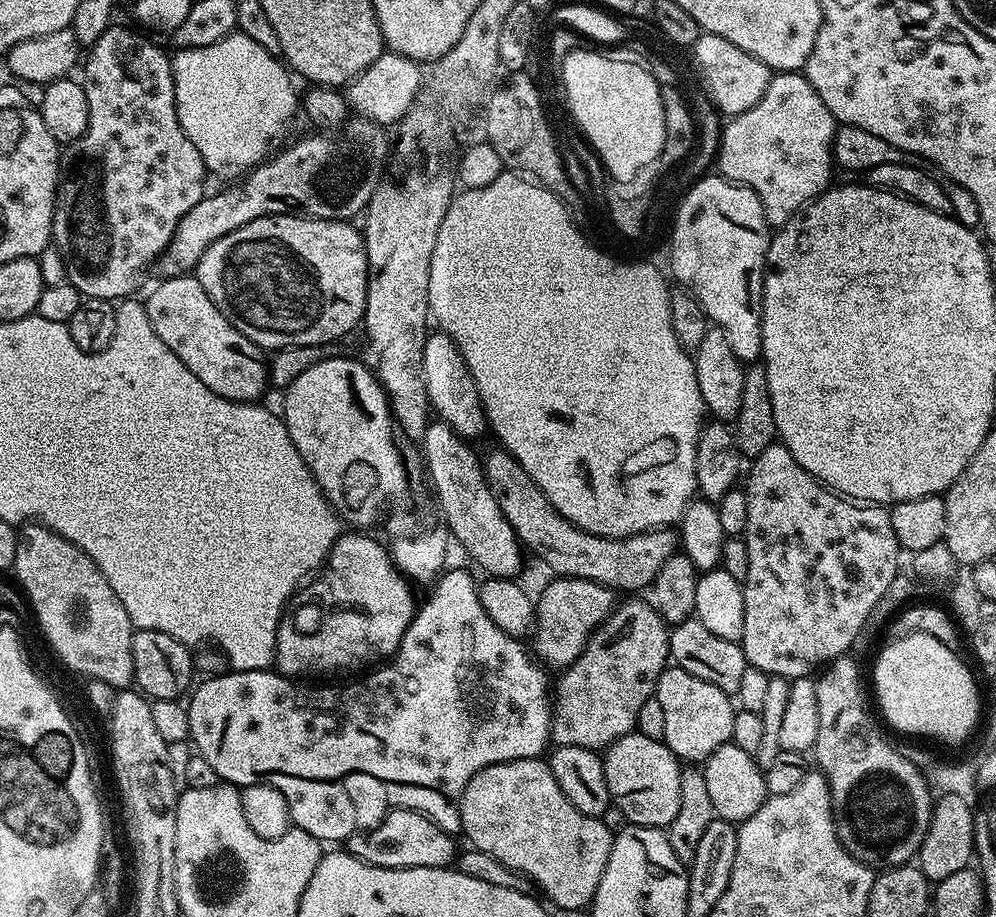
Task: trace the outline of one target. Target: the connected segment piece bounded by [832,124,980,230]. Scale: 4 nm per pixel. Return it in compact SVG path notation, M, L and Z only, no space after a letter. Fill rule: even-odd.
M839 125L832 139L832 159L837 169L845 168L848 172L860 172L860 174L867 174L874 166L882 166L886 162L902 162L906 166L918 166L918 170L930 174L930 178L934 178L934 182L938 182L938 186L942 186L946 198L950 198L951 215L956 221L973 230L980 228L978 202L974 202L974 194L970 194L970 190L966 190L966 186L958 186L958 182L954 182L946 174L942 174L942 170L938 170L938 166L934 166L934 162L913 152L902 150L898 146L890 146L890 142L878 138L878 134L869 134L867 130L858 130L858 126Z

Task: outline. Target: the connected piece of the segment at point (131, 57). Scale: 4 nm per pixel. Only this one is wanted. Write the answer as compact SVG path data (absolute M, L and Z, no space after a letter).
M113 26L98 38L98 42L87 53L88 61L83 61L84 76L82 83L86 102L90 106L90 122L86 126L86 134L78 138L72 144L63 149L60 158L60 181L56 187L56 205L54 206L54 218L52 219L51 243L60 252L65 262L67 272L67 283L73 284L80 292L81 297L93 300L111 300L119 302L131 297L132 292L144 280L144 271L148 267L155 265L168 248L168 243L174 238L174 230L178 230L178 224L198 202L206 195L204 189L204 179L210 176L204 166L202 154L198 154L198 146L186 138L182 126L178 122L176 113L176 95L174 94L174 78L172 77L172 62L169 53L164 53L152 40L147 40L144 36L139 36L132 28L119 28Z

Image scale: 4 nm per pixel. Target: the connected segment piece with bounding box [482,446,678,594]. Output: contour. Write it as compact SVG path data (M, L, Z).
M503 447L483 453L482 467L486 486L490 486L498 510L506 514L506 522L516 531L521 545L529 553L532 551L546 567L553 568L557 577L588 579L620 594L636 594L639 588L647 589L656 580L658 570L666 566L671 556L677 555L678 536L668 528L653 528L633 536L599 536L583 532L554 510L546 494L542 494L540 484L534 482Z

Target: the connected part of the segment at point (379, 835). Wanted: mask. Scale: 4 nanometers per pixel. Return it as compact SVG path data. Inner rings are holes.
M393 808L371 831L348 837L346 851L362 862L383 868L446 868L458 855L452 840L453 833L442 830L428 816L409 808Z

